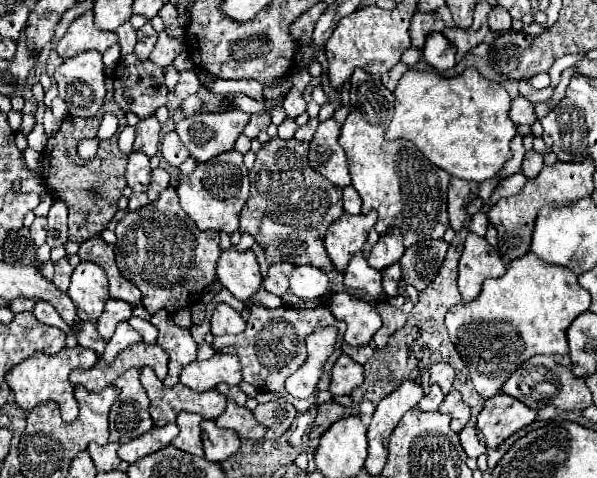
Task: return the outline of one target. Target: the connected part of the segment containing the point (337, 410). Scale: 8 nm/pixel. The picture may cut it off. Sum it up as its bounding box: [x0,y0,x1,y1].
[312,401,358,439]

